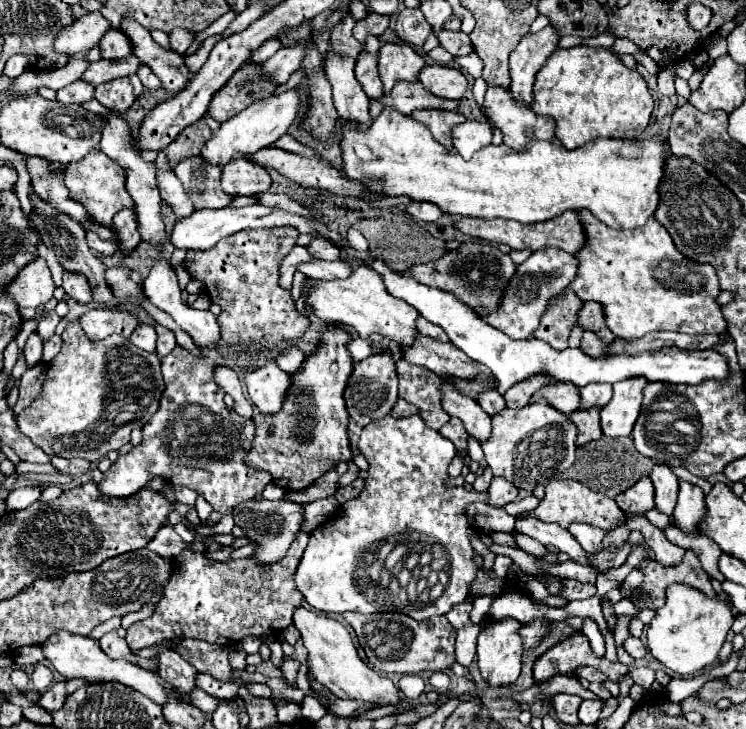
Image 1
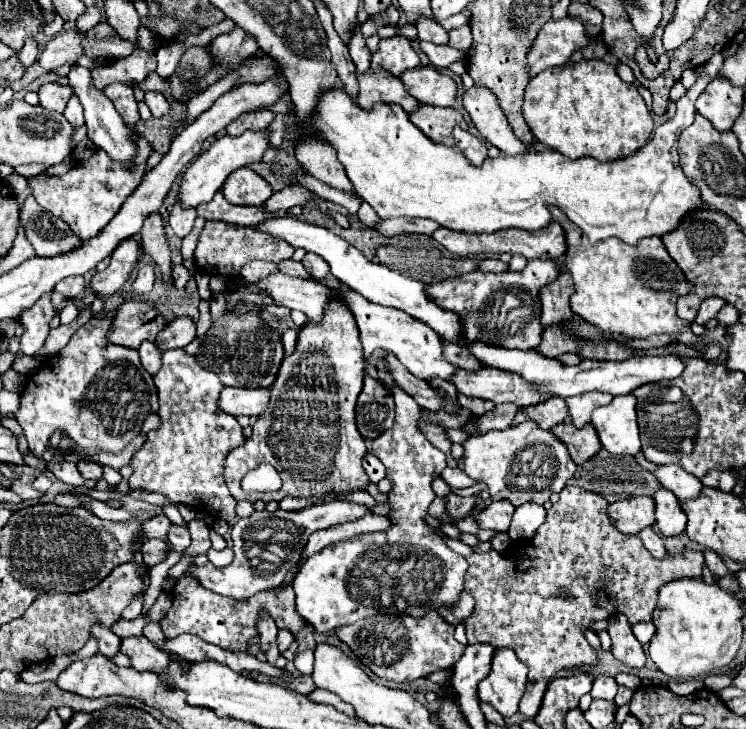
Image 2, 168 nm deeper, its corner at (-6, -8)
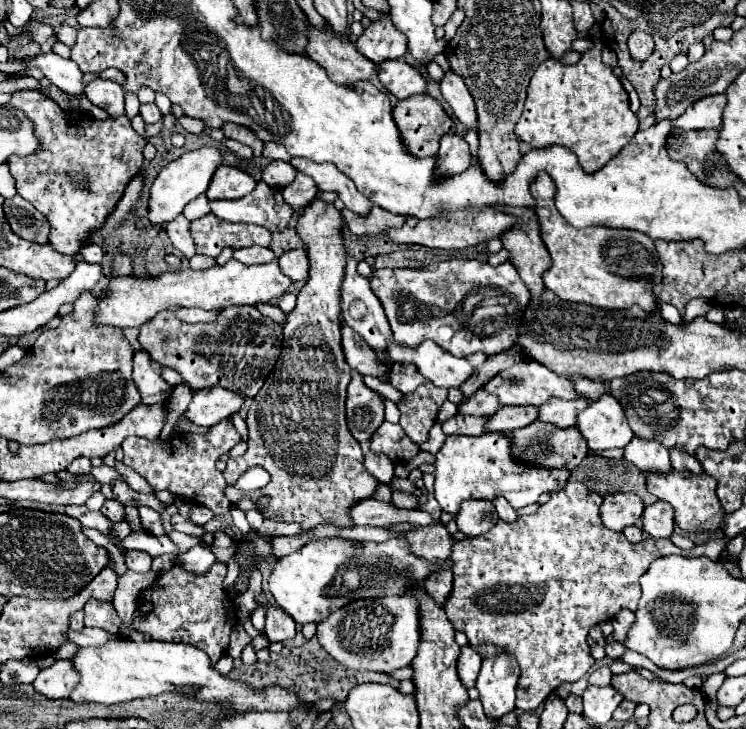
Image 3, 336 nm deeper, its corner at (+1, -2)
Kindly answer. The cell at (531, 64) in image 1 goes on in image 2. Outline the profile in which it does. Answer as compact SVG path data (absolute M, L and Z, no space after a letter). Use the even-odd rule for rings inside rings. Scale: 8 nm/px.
M549 20L535 38L531 52L527 52L527 68L531 78L547 68L563 66L569 62L573 52L585 48L587 44L591 44L591 40L585 36L581 20Z

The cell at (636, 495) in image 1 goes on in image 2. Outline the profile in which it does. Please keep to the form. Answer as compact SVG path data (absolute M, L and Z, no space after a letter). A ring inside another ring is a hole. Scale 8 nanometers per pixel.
M635 496L609 504L611 522L625 534L639 534L655 522L655 502L651 496Z

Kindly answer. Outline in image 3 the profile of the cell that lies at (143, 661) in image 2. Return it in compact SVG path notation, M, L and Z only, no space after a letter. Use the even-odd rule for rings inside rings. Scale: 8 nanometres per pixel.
M84 628L80 632L68 630L66 638L68 638L68 642L72 642L76 646L100 646L100 644L108 642L110 638L118 638L118 636L112 636L112 634L108 634L106 630L100 630L100 628Z

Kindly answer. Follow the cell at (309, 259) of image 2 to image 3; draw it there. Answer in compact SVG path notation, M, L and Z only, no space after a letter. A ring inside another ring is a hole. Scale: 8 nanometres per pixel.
M296 248L296 250L288 250L284 252L280 258L278 258L278 264L280 264L280 270L292 278L292 282L298 282L298 280L306 280L308 278L308 256L306 256L306 250L304 248Z

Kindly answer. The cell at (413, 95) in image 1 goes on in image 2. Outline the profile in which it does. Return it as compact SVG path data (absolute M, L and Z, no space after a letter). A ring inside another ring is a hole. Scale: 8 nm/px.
M369 70L359 74L359 106L373 108L377 102L401 104L405 112L415 112L421 102L409 96L403 82L385 70Z

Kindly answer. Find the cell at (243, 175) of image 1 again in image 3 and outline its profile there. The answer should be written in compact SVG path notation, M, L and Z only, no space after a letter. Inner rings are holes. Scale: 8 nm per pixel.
M218 166L206 190L206 196L210 200L236 200L250 194L254 188L256 182L246 172L234 166Z

